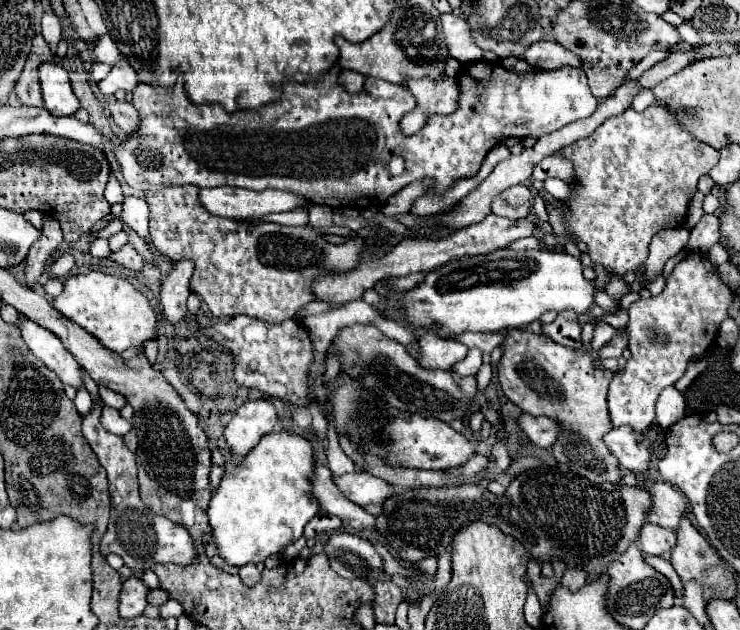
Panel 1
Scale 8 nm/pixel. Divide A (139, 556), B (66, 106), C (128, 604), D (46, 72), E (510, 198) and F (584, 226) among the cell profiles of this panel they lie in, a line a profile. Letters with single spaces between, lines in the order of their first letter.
A
B D
C
E
F

